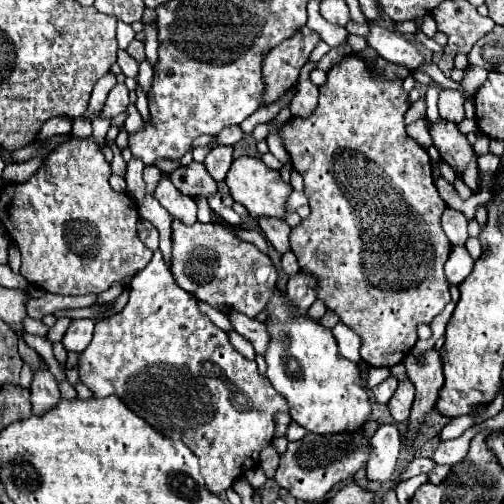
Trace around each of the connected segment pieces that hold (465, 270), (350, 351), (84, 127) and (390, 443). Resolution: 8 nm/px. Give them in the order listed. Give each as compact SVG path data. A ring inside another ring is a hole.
M453 246L445 262L445 276L449 284L461 284L465 276L473 270L473 258L465 246Z
M339 322L335 328L333 328L333 336L335 340L339 342L341 346L341 354L353 362L361 362L361 356L359 356L359 346L361 346L361 340L359 336L347 328L343 322Z
M87 118L73 120L73 136L75 138L89 138L91 136L91 122Z
M381 424L371 438L371 446L373 446L373 454L367 462L367 478L379 482L391 480L401 450L401 434L397 426Z

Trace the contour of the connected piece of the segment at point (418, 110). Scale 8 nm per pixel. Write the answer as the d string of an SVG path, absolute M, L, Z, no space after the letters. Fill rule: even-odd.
M423 100L411 104L409 110L405 112L405 124L413 124L413 122L417 122L423 114L425 114L425 102L423 102Z

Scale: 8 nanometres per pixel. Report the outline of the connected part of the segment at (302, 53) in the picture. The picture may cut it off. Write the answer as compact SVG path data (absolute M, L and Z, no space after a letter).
M303 26L293 38L287 38L279 46L275 46L263 60L263 78L265 78L265 98L263 102L277 100L291 84L295 82L299 70L307 62L311 50L321 42L319 34L313 34L311 28Z

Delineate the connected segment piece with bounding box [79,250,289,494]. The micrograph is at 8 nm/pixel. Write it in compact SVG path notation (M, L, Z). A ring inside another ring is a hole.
M159 250L153 252L151 262L131 280L131 296L125 308L95 322L93 340L79 354L79 378L97 398L117 394L157 432L187 444L199 458L205 488L211 494L225 492L235 478L259 464L261 450L275 436L275 414L289 412L285 398L259 374L257 362L241 356L229 344L227 334L199 312L195 298L175 284Z

